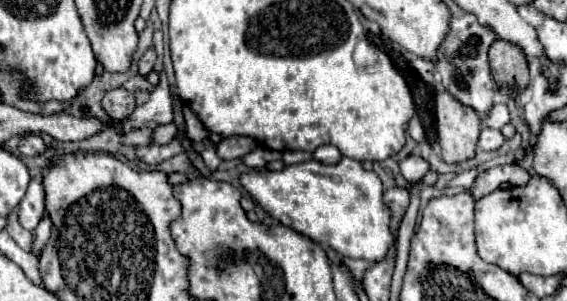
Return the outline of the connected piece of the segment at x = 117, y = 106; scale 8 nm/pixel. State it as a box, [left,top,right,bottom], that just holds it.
[102,87,136,123]

